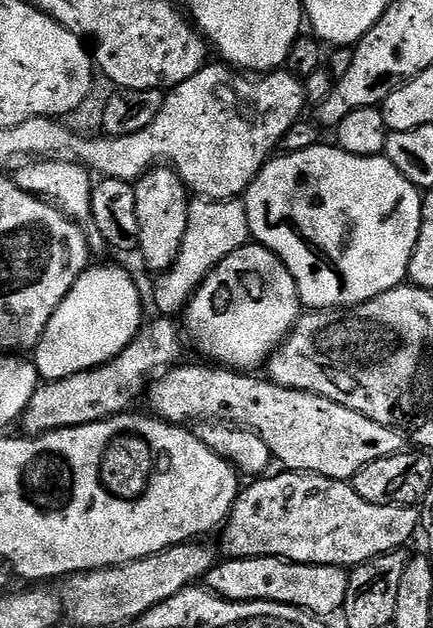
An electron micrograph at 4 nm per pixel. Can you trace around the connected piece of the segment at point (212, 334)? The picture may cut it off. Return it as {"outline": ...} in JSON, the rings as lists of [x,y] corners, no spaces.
{"outline":[[[247,245],[224,257],[218,268],[199,285],[198,292],[190,298],[184,312],[185,330],[188,335],[190,330],[195,345],[210,358],[207,360],[227,369],[254,373],[259,370],[257,367],[262,362],[263,366],[272,353],[277,352],[286,342],[286,336],[297,326],[303,314],[304,308],[292,273],[288,273],[284,264],[266,247]]]}

